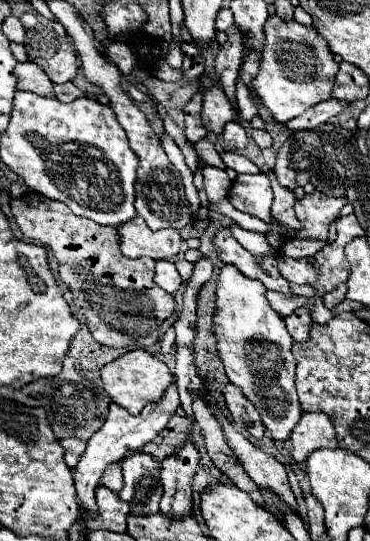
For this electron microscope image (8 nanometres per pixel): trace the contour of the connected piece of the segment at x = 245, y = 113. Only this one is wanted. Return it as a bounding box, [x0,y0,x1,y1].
[236,62,258,122]

